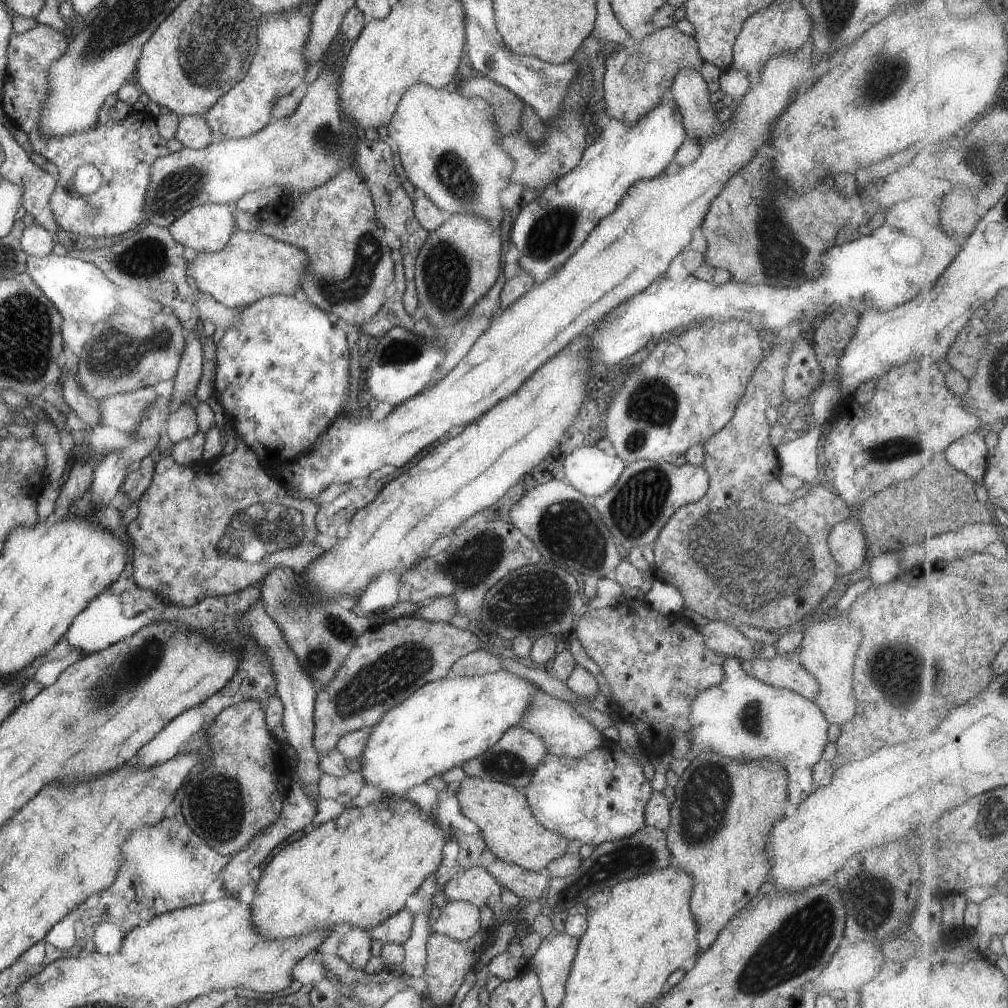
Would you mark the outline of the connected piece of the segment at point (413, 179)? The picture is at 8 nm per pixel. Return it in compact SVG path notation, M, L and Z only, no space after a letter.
M415 82L399 98L386 126L389 139L397 146L403 170L416 190L424 193L430 202L447 215L455 212L473 214L499 226L503 211L499 192L509 185L513 162L497 144L499 135L493 126L493 112L484 99L468 98L457 92L447 92L445 88L435 89Z

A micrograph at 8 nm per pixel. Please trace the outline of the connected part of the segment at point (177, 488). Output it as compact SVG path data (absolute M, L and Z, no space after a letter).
M228 422L224 426L224 432L225 434L233 434L235 437L235 449L230 454L221 454L220 457L213 460L210 468L199 464L197 467L181 467L172 459L171 455L161 458L154 464L149 486L146 486L146 489L138 498L137 516L126 525L126 533L131 539L133 547L133 561L131 564L134 583L143 590L152 590L164 602L172 603L178 607L193 606L205 596L228 595L229 593L238 592L242 588L252 586L257 581L261 582L274 568L290 568L297 577L303 576L305 566L313 564L315 558L325 554L321 548L317 548L317 542L315 542L318 531L316 530L314 517L319 505L314 498L293 498L289 492L285 492L285 488L279 482L275 482L270 477L266 467L259 462L256 454L243 444L241 438L237 438L237 434Z

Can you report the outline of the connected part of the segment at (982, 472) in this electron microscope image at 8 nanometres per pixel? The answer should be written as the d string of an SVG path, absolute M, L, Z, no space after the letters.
M973 432L957 440L947 451L948 462L969 476L978 486L985 486L985 476L989 466L987 444L984 432Z

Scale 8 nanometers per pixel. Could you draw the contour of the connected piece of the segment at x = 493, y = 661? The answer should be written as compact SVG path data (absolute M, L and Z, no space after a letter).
M478 649L455 660L446 677L453 678L453 676L459 676L459 678L464 678L481 676L481 674L495 673L500 668L500 662L497 657Z

